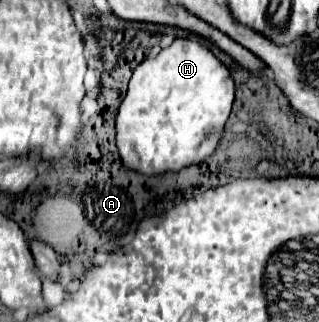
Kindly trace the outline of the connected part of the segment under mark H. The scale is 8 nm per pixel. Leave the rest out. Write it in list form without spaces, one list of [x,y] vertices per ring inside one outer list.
[[[175,39],[155,59],[145,59],[133,71],[133,77],[129,81],[129,91],[115,119],[121,165],[143,177],[179,173],[185,167],[201,165],[207,157],[215,153],[223,137],[233,105],[233,95],[235,95],[235,85],[229,75],[229,69],[223,67],[221,61],[209,49],[191,39]]]

